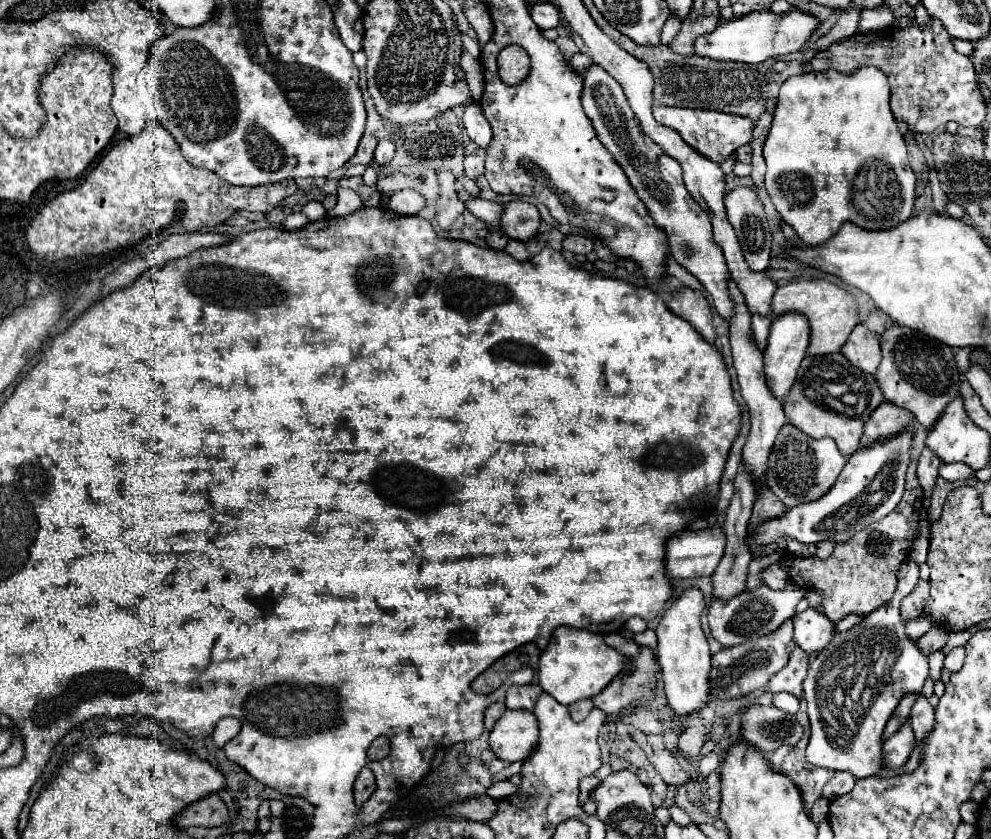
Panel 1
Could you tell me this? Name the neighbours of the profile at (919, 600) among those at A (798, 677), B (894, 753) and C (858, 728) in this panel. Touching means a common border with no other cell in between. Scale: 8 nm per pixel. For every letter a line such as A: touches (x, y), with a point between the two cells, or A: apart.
A: apart
B: apart
C: touches (903, 598)

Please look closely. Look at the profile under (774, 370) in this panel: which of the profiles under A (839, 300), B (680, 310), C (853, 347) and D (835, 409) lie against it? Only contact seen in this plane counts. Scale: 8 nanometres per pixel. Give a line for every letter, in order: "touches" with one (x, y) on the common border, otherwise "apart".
A: touches (806, 322)
B: apart
C: apart
D: touches (795, 378)

